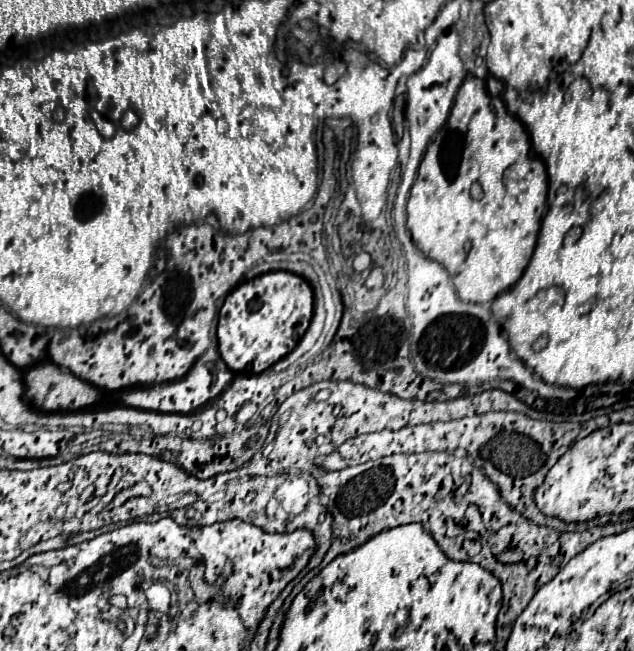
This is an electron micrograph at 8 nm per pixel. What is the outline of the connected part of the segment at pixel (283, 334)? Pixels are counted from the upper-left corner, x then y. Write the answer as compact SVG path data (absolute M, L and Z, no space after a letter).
M270 271L236 287L218 317L218 349L226 365L240 375L260 375L286 357L306 333L314 315L314 293L306 279L288 271Z

